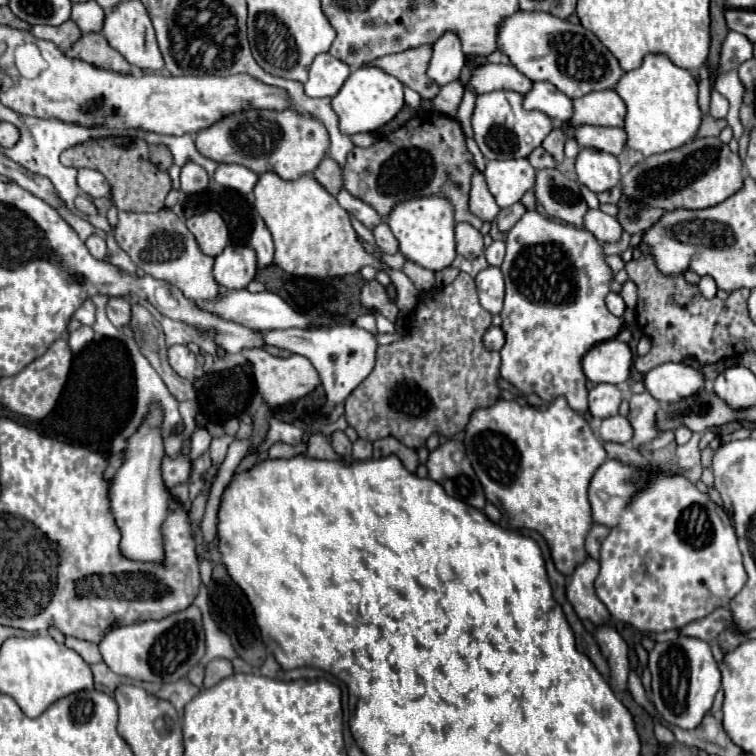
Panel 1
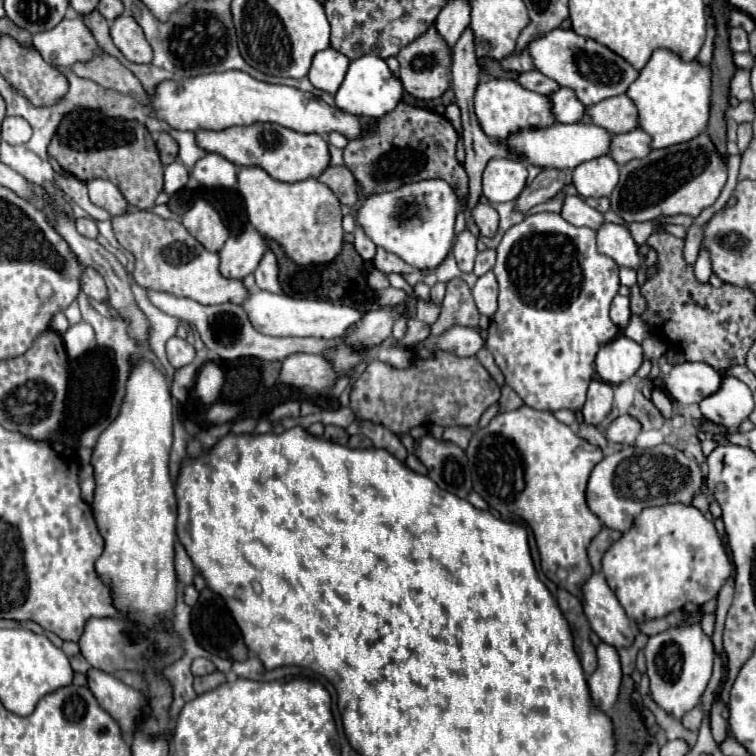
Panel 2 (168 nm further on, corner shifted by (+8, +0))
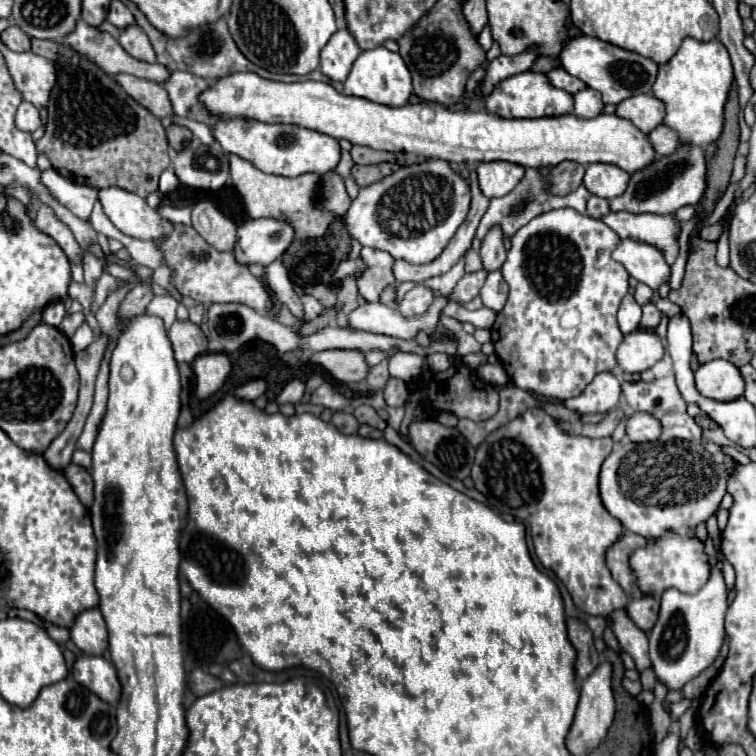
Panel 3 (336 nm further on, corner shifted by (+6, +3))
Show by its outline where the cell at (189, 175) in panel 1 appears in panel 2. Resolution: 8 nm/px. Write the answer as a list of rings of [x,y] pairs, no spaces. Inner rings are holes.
[[[175,161],[171,165],[165,167],[165,177],[163,177],[163,191],[167,195],[173,195],[177,193],[179,189],[183,189],[189,181],[189,171],[187,167],[183,167],[183,163]]]

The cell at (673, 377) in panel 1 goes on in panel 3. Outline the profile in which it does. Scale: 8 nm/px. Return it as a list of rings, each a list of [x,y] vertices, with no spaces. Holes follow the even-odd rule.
[[[711,360],[701,364],[695,370],[695,386],[699,394],[713,400],[735,400],[745,390],[739,368],[727,360]]]

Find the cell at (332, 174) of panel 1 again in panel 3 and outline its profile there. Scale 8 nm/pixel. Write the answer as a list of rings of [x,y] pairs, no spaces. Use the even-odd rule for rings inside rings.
[[[381,164],[381,166],[353,166],[351,176],[355,178],[359,188],[365,188],[369,184],[375,184],[387,176],[391,176],[399,166],[395,164]]]

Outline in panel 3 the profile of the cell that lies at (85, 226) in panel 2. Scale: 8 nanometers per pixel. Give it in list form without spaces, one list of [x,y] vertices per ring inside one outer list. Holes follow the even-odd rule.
[[[53,168],[43,170],[41,174],[41,182],[51,190],[53,196],[57,196],[57,200],[67,206],[79,220],[89,220],[93,204],[97,200],[97,188],[87,186],[87,184],[77,184],[69,178],[63,178],[61,174],[57,174]]]

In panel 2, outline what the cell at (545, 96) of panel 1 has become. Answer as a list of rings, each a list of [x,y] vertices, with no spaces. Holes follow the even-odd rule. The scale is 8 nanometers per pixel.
[[[561,87],[549,97],[553,99],[553,113],[559,123],[577,123],[585,115],[585,105],[575,99],[575,93],[571,89]]]

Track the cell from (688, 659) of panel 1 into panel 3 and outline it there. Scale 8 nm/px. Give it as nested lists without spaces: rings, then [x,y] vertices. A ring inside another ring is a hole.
[[[705,542],[705,552],[709,552],[713,562],[713,572],[709,582],[697,594],[683,594],[675,588],[669,588],[661,596],[659,620],[651,630],[649,656],[655,670],[655,676],[667,690],[681,690],[687,682],[705,672],[719,656],[725,628],[723,618],[727,610],[727,590],[723,574],[715,568],[715,548],[713,542]]]

